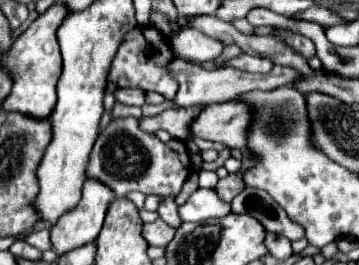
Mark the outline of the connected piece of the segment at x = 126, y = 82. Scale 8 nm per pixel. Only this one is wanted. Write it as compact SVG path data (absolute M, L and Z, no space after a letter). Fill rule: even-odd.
M137 26L130 33L126 33L122 45L118 47L112 67L108 71L108 81L114 83L116 87L132 87L132 89L140 89L144 93L156 91L156 93L164 95L168 101L172 101L176 95L178 83L176 83L174 75L170 73L168 65L176 59L178 59L176 51L172 49L170 43L164 41L164 35L156 27Z

